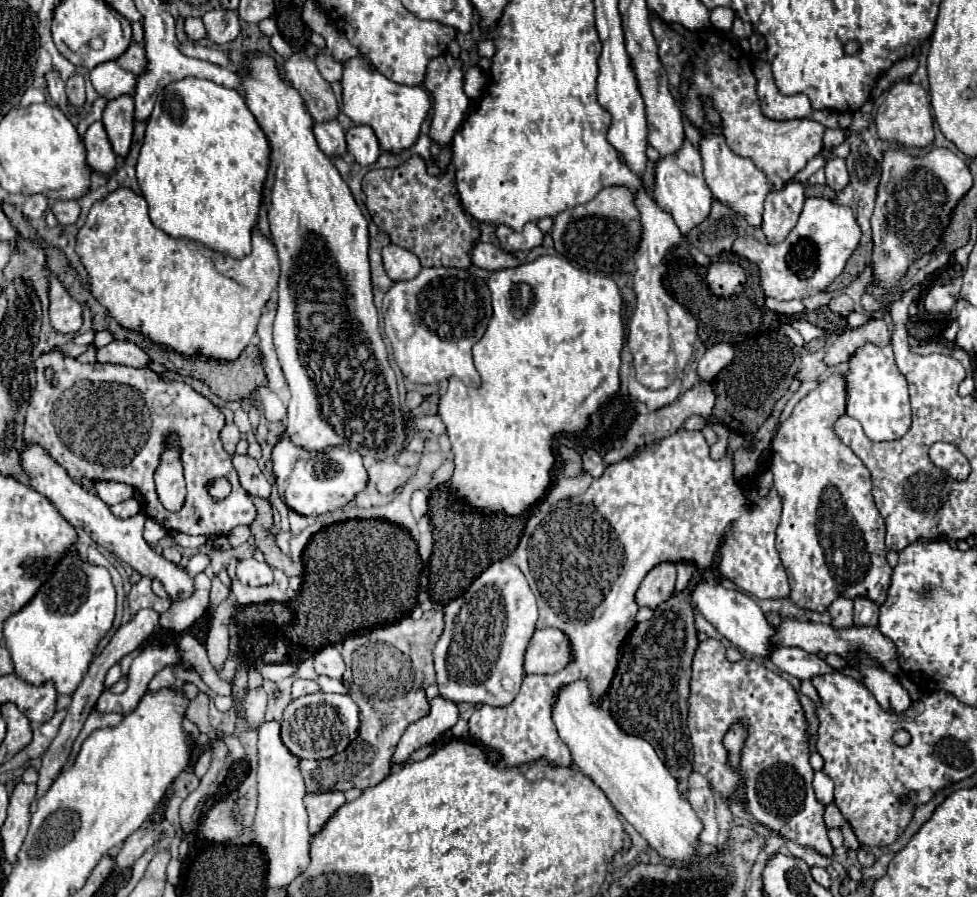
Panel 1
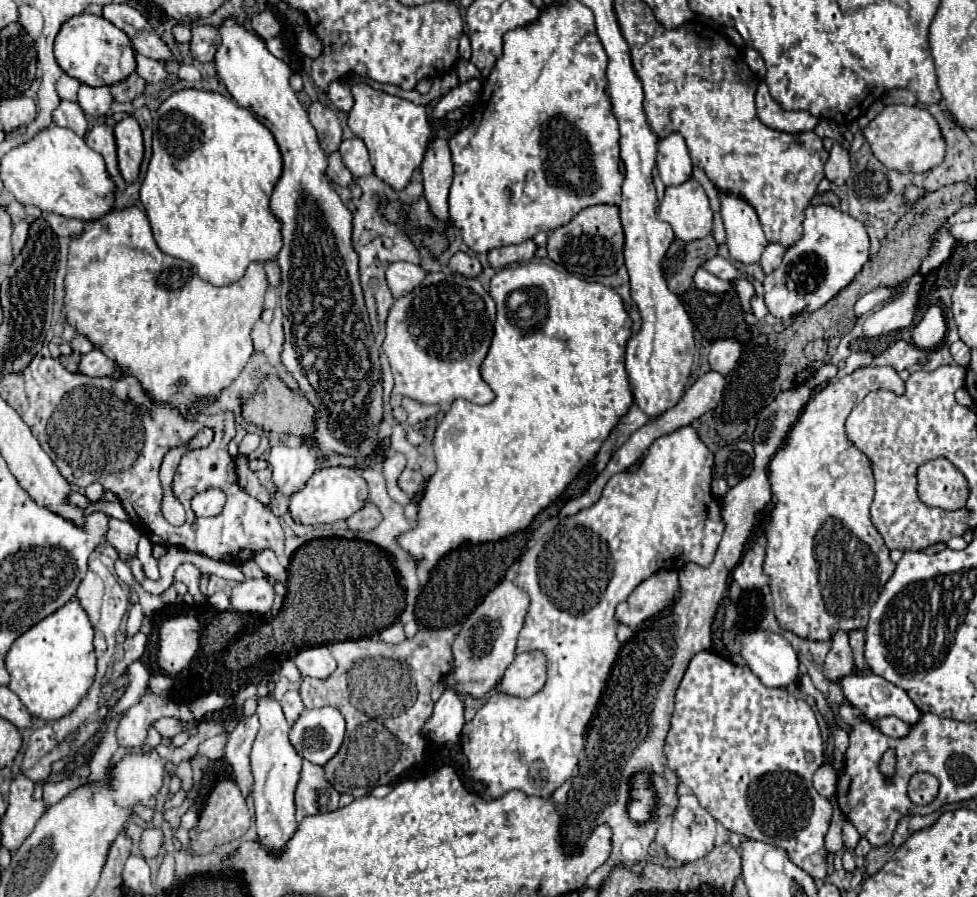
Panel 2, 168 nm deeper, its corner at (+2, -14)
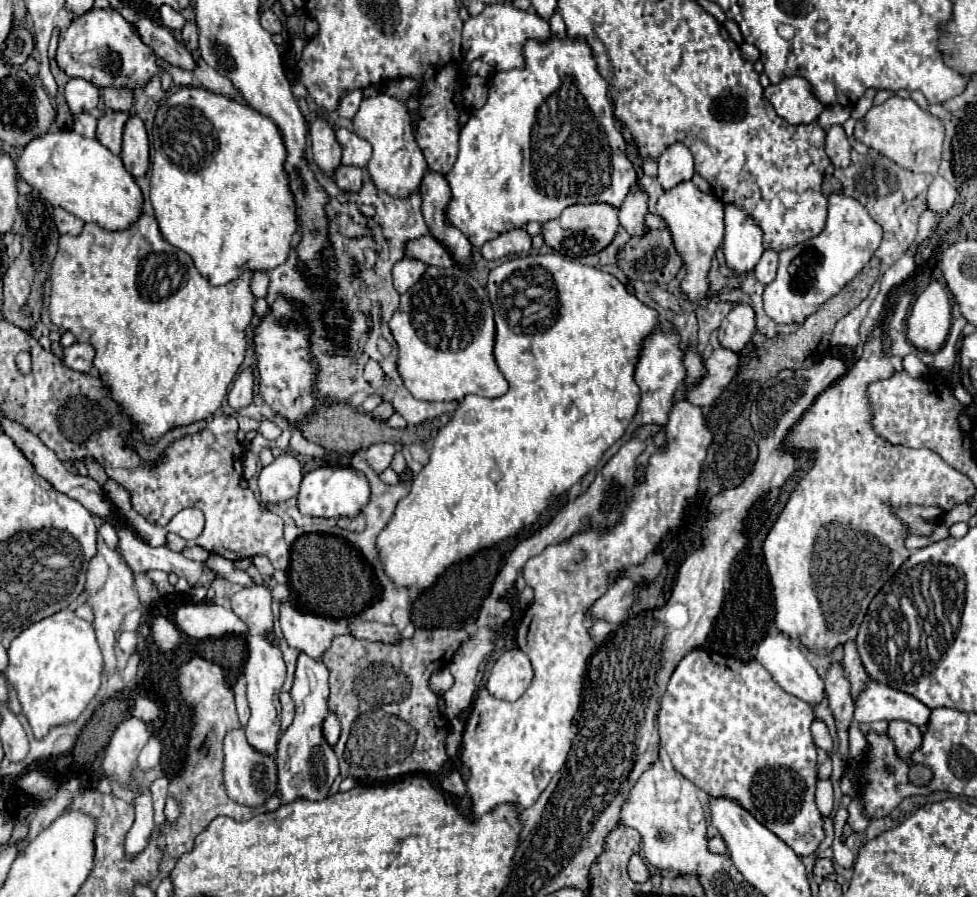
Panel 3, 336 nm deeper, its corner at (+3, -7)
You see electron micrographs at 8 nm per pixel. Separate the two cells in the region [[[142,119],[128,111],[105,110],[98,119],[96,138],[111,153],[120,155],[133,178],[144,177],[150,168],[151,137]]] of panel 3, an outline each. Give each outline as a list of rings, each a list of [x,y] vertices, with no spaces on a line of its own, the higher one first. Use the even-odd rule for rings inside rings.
[[[107,109],[103,111],[98,119],[96,138],[115,155],[120,155],[121,153],[122,135],[130,116],[131,112],[128,111]]]
[[[131,114],[122,135],[120,157],[125,169],[133,175],[133,178],[144,177],[150,168],[151,137],[145,128],[142,119]]]

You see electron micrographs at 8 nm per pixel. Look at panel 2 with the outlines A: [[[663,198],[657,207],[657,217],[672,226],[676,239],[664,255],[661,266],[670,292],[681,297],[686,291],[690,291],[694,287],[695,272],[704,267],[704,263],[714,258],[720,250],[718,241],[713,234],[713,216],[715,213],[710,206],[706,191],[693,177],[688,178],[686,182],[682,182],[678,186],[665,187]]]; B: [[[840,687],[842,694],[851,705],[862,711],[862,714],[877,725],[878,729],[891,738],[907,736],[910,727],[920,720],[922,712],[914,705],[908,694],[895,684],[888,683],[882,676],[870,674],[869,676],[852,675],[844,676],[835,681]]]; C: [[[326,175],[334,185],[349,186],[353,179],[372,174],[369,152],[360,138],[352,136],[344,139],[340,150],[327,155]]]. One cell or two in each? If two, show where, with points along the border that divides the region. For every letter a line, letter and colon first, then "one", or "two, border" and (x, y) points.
A: two, border (712, 233), (691, 241), (684, 242), (681, 239), (676, 239)
B: two, border (874, 722), (884, 715), (895, 715), (910, 726)
C: two, border (340, 150), (341, 160), (353, 178)

